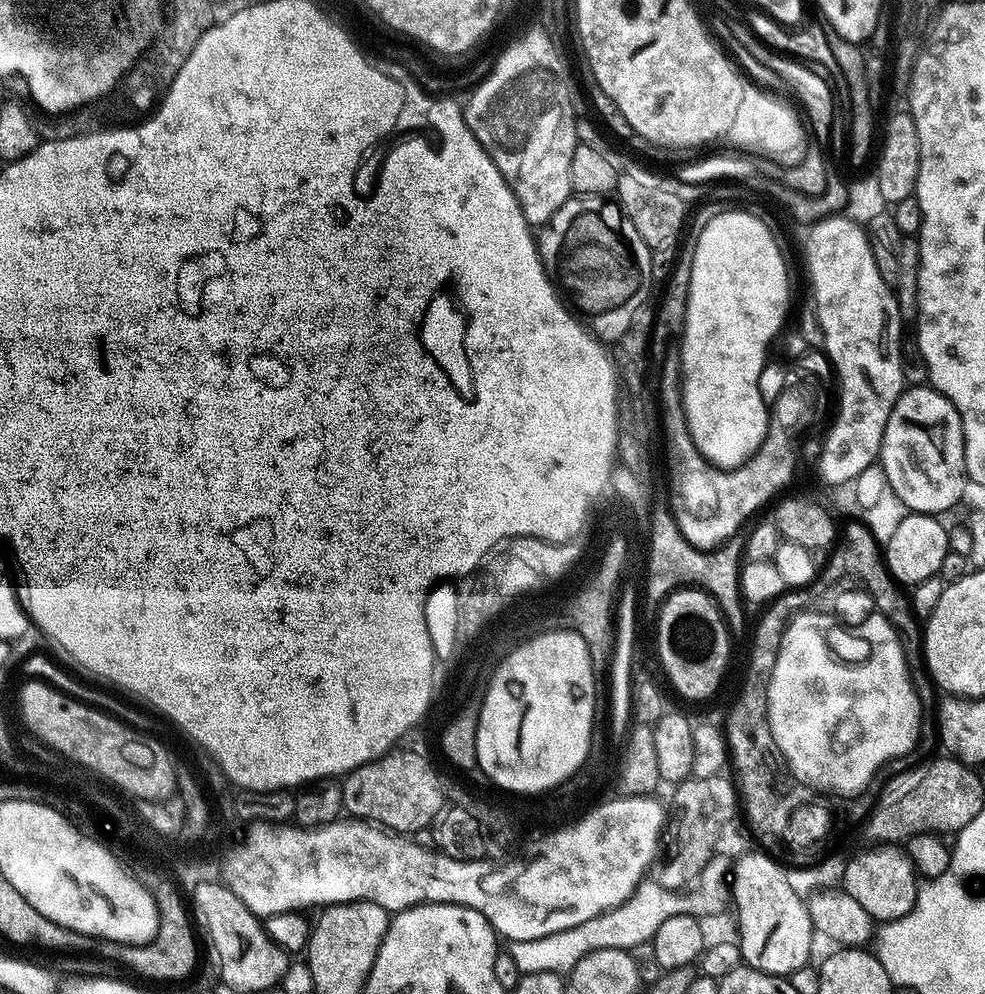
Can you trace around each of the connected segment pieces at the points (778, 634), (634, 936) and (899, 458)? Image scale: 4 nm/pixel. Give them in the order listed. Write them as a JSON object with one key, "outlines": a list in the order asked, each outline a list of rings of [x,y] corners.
{"outlines":[[[[788,590],[784,596],[786,604],[782,606],[786,608],[780,608],[773,603],[769,612],[756,624],[756,633],[752,636],[752,653],[748,656],[748,677],[744,680],[744,689],[737,694],[728,717],[722,720],[724,736],[728,739],[730,772],[734,777],[735,786],[750,786],[752,790],[772,786],[774,782],[787,782],[790,778],[789,773],[782,767],[782,757],[776,751],[774,734],[768,721],[768,680],[778,658],[785,627],[801,607],[799,591]]],[[[705,870],[700,875],[698,889],[693,896],[684,896],[683,891],[671,892],[658,883],[655,878],[645,878],[630,894],[622,906],[604,912],[598,918],[590,918],[590,922],[582,922],[570,930],[562,930],[558,934],[550,934],[546,938],[537,940],[514,940],[507,945],[506,950],[518,962],[520,973],[526,972],[559,972],[571,973],[573,966],[579,960],[586,958],[594,950],[636,950],[639,944],[647,945],[653,934],[666,922],[666,918],[677,916],[683,912],[697,918],[703,917],[703,912],[720,912],[730,900],[730,884],[727,879],[720,880],[720,876],[713,870]]],[[[908,386],[900,393],[894,410],[886,422],[886,434],[878,457],[882,474],[889,480],[894,494],[908,512],[941,514],[948,512],[964,496],[966,473],[964,470],[964,431],[956,407],[931,386]]]]}

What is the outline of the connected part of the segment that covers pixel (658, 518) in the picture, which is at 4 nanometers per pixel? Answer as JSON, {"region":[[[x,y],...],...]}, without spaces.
{"region":[[[660,506],[655,514],[655,527],[646,538],[648,544],[648,592],[652,596],[665,598],[677,589],[700,589],[708,593],[728,622],[740,616],[742,593],[740,591],[740,569],[742,567],[742,544],[733,538],[724,541],[718,548],[696,548],[682,534],[678,522],[667,507]]]}

